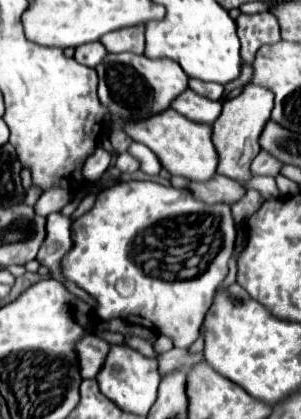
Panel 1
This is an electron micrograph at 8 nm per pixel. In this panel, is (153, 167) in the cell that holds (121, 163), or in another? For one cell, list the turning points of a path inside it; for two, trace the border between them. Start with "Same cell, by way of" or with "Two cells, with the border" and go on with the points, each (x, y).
Two cells, with the border (129, 151), (140, 162), (140, 172)

